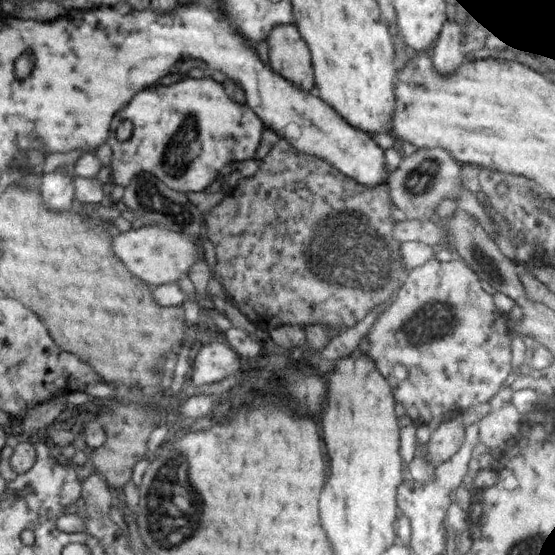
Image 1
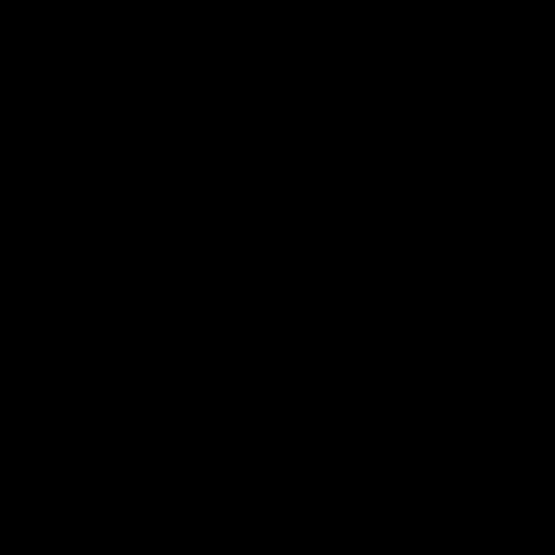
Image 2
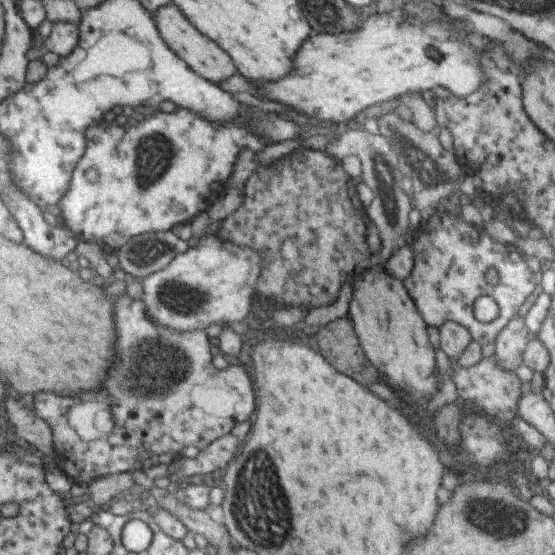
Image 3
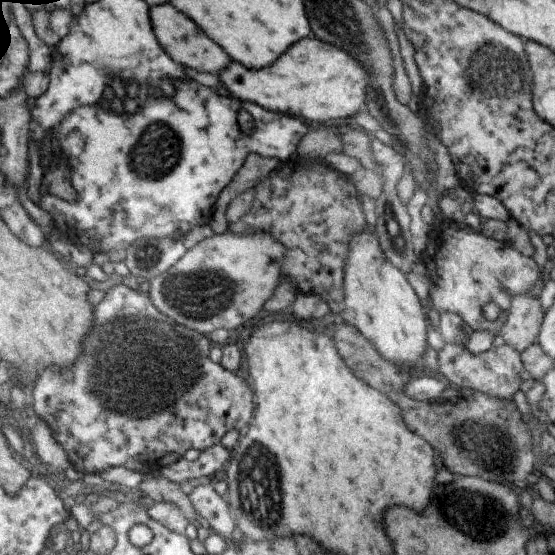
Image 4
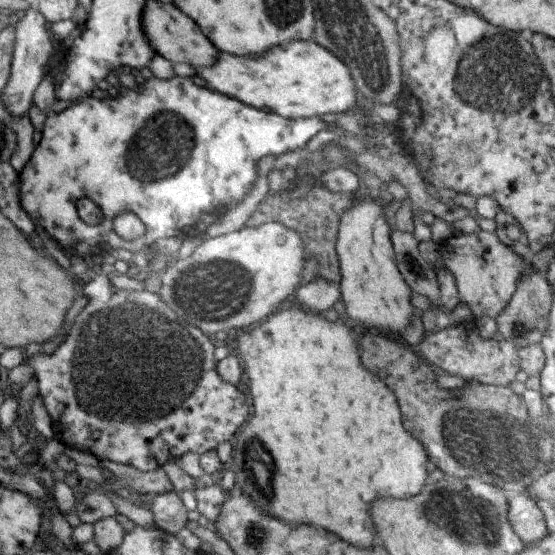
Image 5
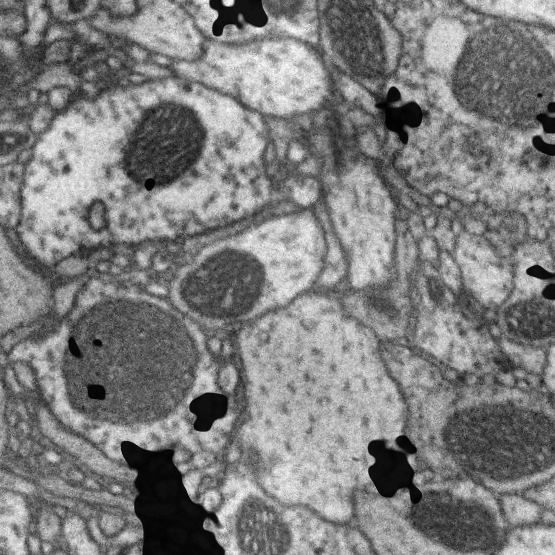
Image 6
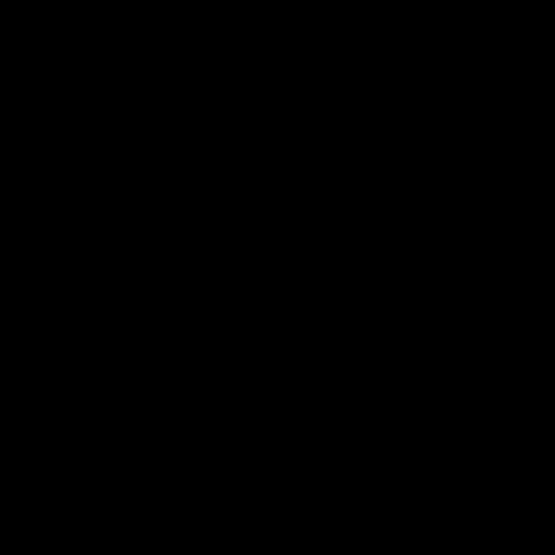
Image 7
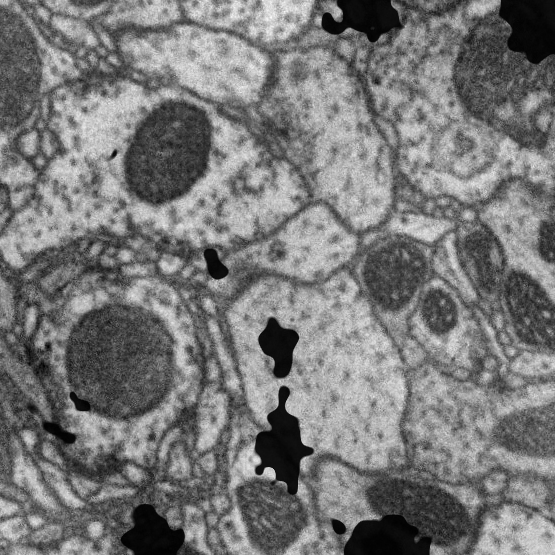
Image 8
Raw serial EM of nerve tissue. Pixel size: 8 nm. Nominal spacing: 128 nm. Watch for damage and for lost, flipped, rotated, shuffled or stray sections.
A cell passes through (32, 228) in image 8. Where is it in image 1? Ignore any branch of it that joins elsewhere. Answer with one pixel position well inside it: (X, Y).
(184, 135)

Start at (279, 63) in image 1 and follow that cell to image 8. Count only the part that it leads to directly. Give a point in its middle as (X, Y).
(148, 6)

